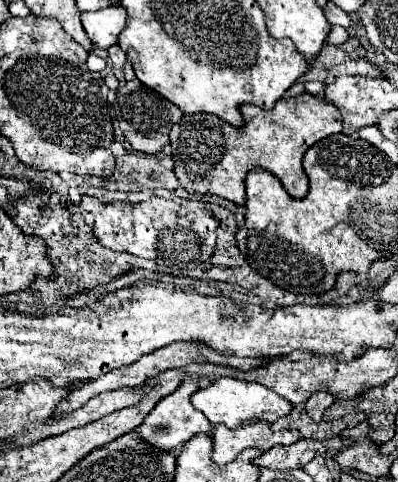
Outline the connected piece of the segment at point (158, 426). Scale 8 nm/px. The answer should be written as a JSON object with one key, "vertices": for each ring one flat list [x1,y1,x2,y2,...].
{"vertices":[[184,377,182,385,168,397,164,397,162,401,156,403,156,407,150,411,150,415,144,419,144,423,138,427,138,433,144,441,152,443,158,449,164,451,174,451,176,447,180,447,182,443,186,443,190,437,198,435,198,433,210,433,210,421,204,417,202,411,197,410,190,403,190,395,202,387,210,385,208,379,192,379,192,377]]}

